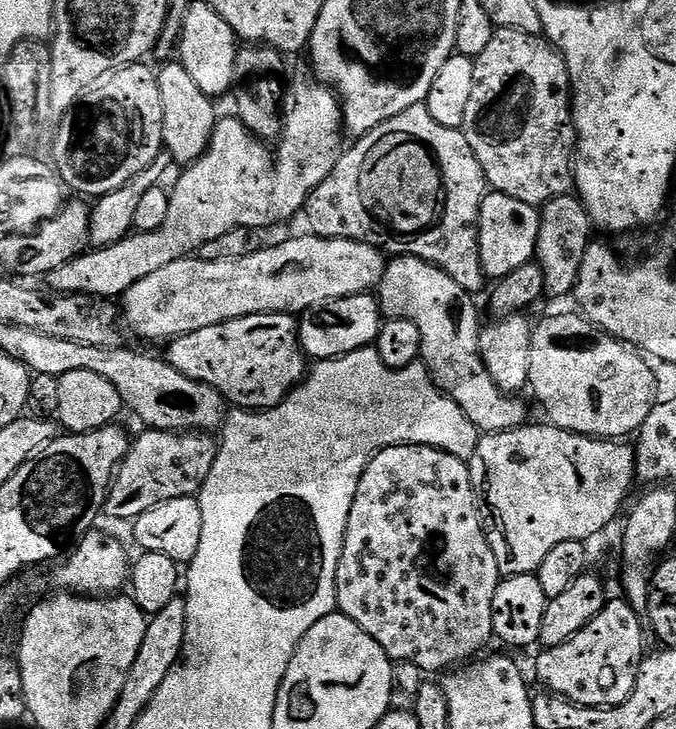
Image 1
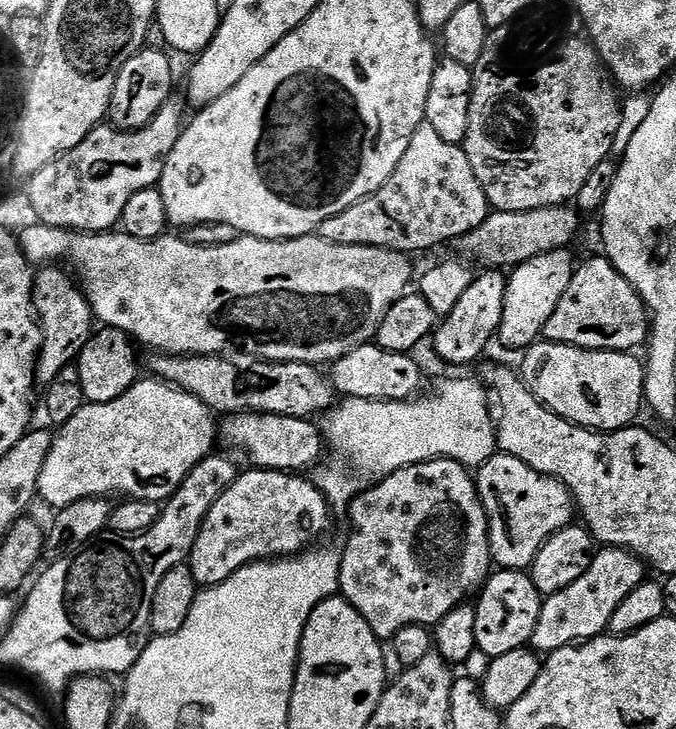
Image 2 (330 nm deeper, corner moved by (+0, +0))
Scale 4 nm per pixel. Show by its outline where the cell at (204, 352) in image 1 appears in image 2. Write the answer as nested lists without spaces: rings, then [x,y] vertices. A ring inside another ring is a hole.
[[[375,342],[363,344],[331,365],[332,386],[341,397],[354,400],[411,400],[421,391],[420,368],[412,358],[381,348]]]

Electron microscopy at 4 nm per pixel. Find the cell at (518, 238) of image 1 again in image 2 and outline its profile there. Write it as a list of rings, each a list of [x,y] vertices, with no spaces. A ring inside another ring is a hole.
[[[484,270],[477,275],[472,284],[462,294],[458,306],[450,310],[448,316],[439,321],[434,333],[436,352],[448,364],[472,364],[488,348],[488,343],[500,331],[502,318],[502,302],[506,298],[508,285],[505,273],[500,270]]]

